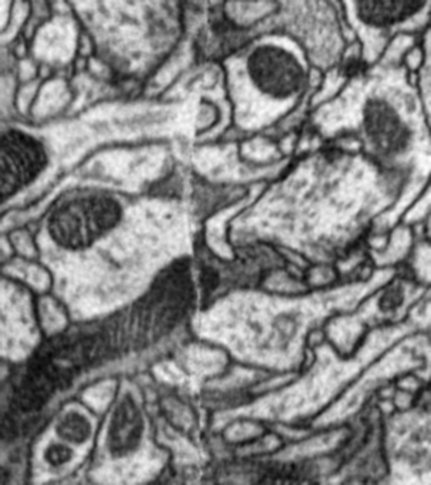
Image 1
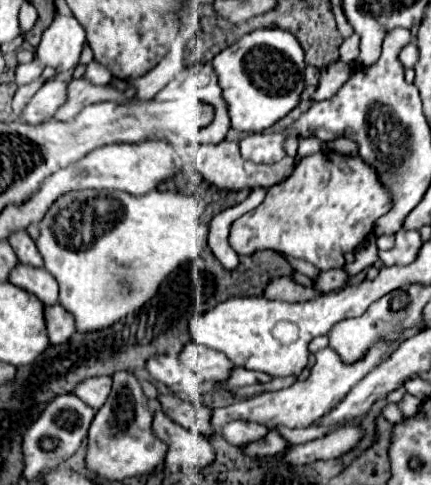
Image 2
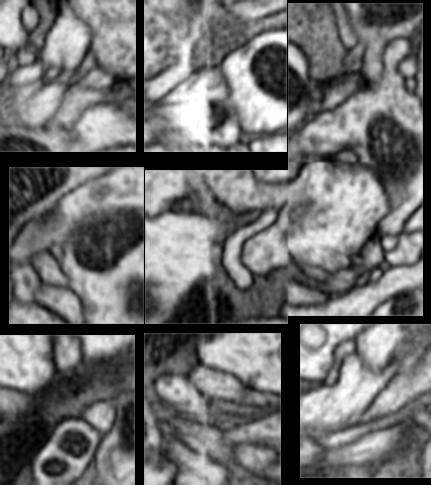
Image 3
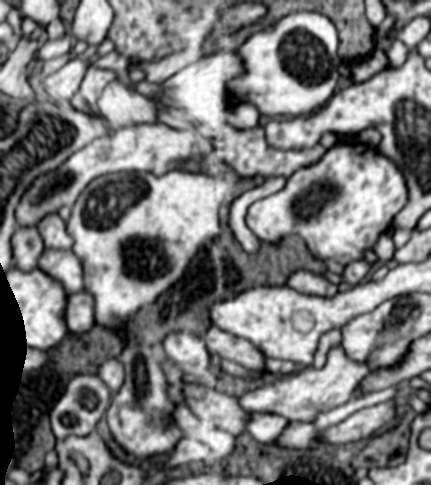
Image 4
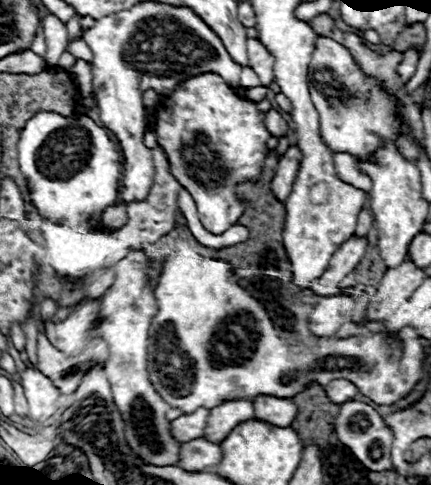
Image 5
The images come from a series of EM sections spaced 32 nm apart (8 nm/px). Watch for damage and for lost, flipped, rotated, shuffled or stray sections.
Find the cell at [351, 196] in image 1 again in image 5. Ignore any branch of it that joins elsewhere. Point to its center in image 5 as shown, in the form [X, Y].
[215, 140]

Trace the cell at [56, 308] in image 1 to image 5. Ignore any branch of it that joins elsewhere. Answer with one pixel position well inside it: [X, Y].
[280, 412]

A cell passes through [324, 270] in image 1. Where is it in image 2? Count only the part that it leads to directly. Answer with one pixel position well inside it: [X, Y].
[329, 281]

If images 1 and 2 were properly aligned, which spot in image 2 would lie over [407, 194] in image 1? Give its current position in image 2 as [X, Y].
[409, 197]

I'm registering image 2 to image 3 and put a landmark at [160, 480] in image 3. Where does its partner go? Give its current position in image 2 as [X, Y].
[151, 459]

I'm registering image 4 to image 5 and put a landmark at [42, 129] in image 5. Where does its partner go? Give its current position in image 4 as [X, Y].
[322, 34]

